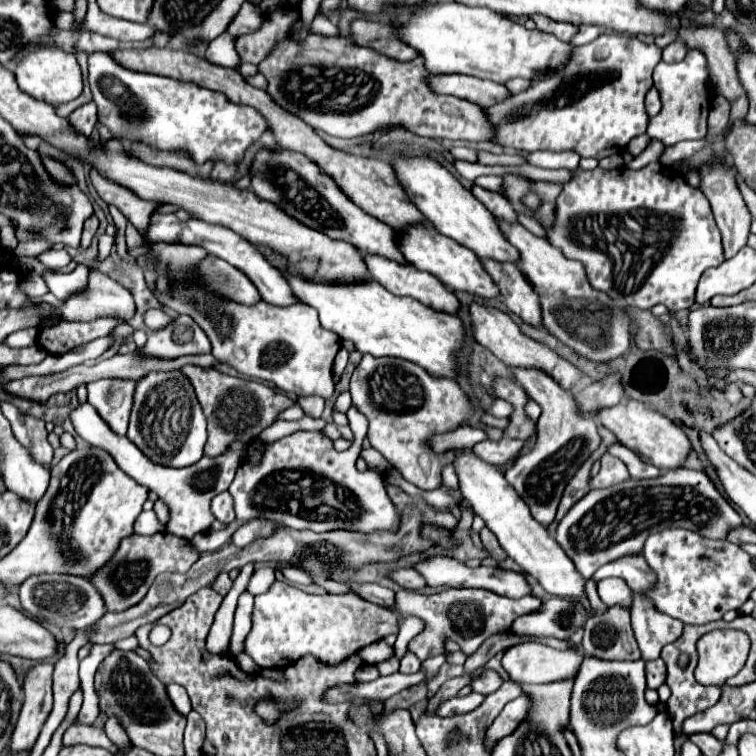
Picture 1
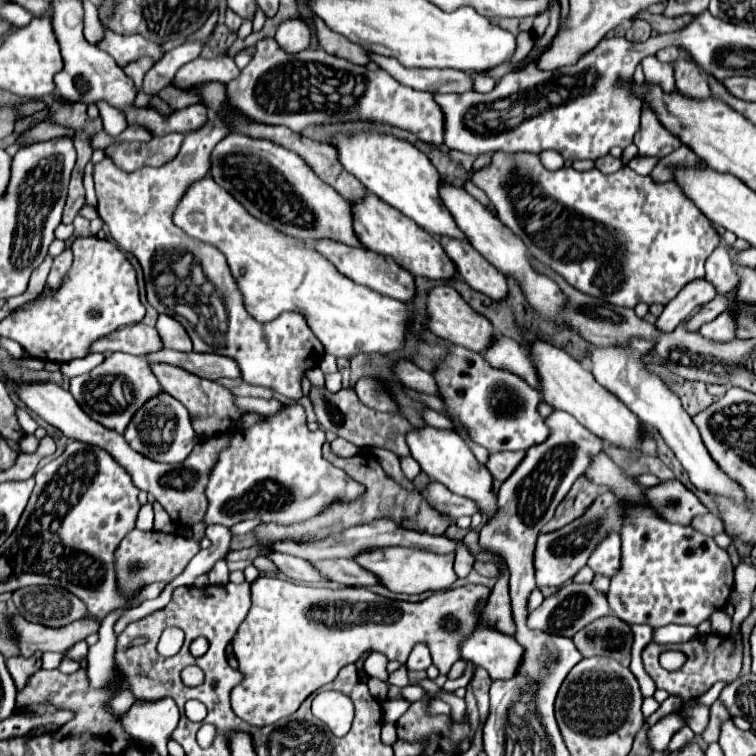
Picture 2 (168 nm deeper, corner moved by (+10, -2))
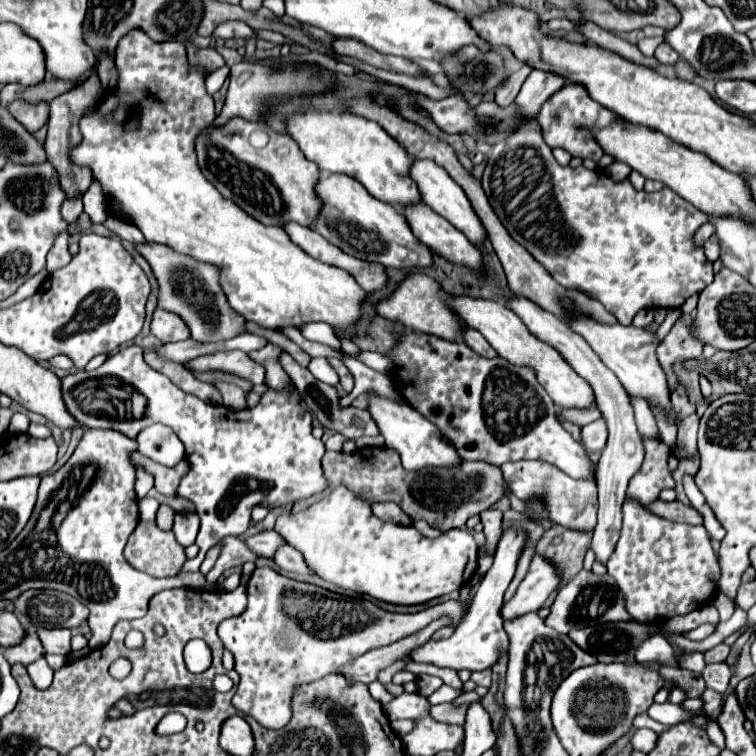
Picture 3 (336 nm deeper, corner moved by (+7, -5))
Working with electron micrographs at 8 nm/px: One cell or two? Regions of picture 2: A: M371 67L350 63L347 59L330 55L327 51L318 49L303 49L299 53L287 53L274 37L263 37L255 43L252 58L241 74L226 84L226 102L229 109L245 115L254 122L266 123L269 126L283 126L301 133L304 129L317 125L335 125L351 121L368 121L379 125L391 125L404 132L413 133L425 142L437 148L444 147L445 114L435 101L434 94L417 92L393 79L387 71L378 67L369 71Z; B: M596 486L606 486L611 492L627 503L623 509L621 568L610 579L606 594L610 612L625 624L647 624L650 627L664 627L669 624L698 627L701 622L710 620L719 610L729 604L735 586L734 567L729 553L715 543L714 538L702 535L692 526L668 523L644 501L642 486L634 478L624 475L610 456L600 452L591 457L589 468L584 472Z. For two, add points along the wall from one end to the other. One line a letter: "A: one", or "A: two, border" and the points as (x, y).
A: one
B: one

